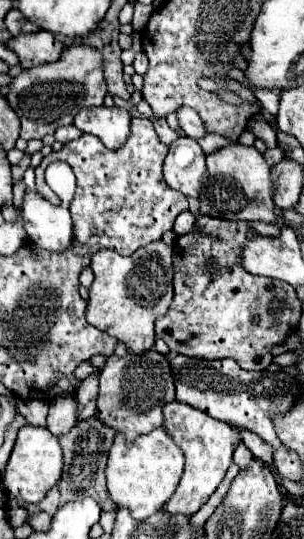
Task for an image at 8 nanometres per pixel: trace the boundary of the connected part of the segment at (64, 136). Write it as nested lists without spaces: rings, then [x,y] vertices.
[[[61,126],[57,132],[55,132],[55,140],[61,142],[61,144],[69,144],[73,140],[77,140],[83,132],[77,130],[75,126]]]

